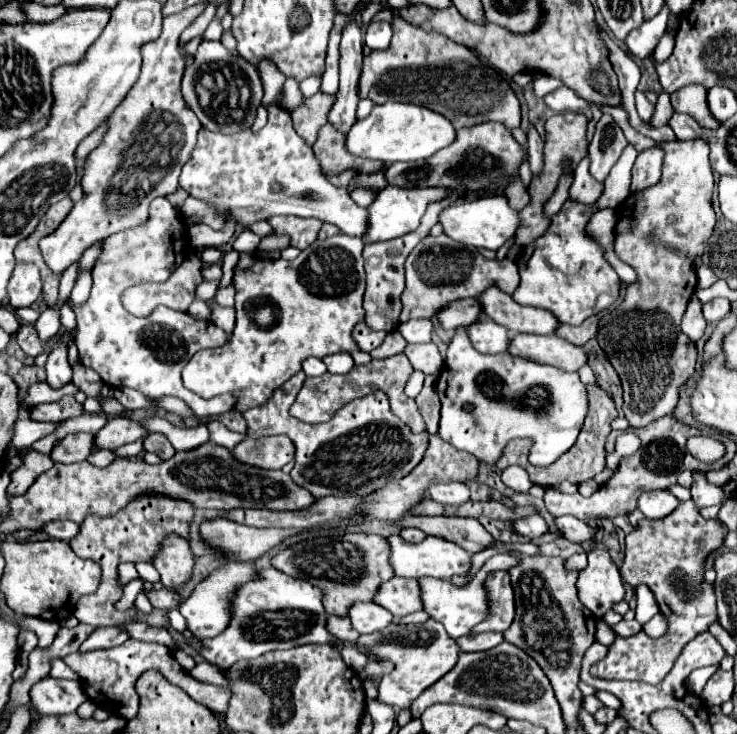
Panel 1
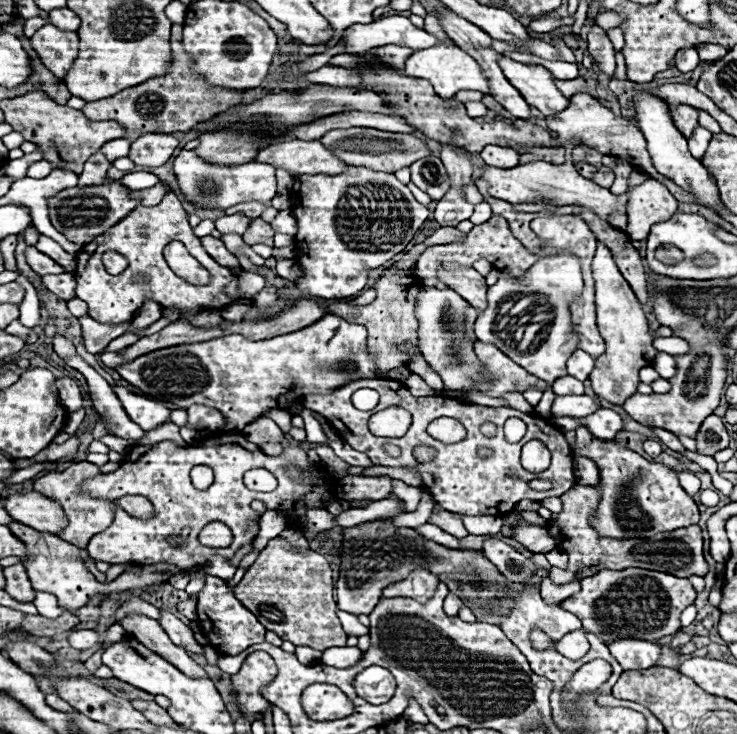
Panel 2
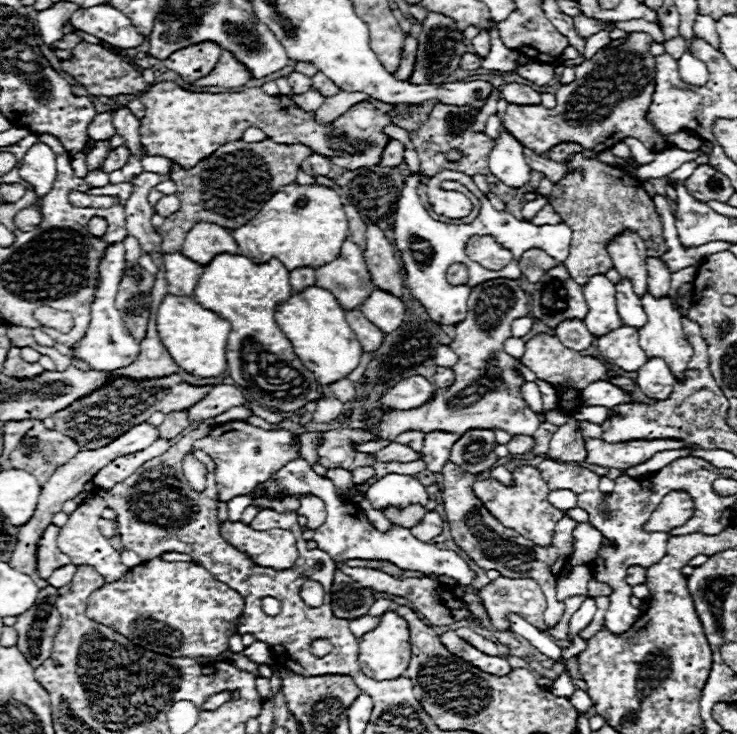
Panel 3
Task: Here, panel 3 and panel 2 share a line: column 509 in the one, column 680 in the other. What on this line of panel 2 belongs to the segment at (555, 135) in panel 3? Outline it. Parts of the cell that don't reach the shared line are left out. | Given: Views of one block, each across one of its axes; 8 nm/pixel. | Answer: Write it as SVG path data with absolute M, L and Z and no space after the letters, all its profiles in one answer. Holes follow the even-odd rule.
M678 106L678 108L670 108L670 114L674 118L674 124L678 126L678 130L688 138L692 134L692 130L698 126L698 110L692 106Z

